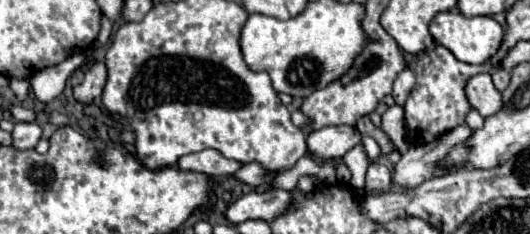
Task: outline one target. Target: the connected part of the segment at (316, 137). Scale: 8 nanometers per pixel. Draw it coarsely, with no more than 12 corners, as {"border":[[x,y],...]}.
{"border":[[329,126],[307,136],[317,160],[345,156],[361,142],[353,126]]}

